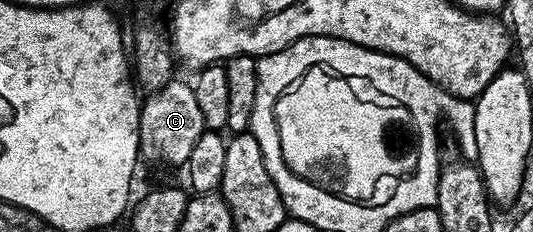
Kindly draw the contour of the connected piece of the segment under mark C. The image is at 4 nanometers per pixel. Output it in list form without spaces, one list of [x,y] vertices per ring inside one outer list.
[[[175,78],[149,99],[147,104],[145,101],[141,105],[138,114],[138,150],[141,159],[150,164],[186,165],[188,154],[192,154],[200,134],[207,131],[193,87],[187,81],[185,84],[181,78]]]

